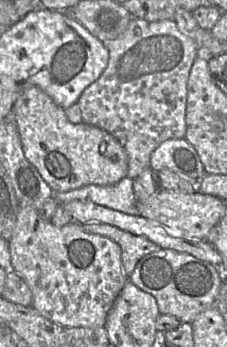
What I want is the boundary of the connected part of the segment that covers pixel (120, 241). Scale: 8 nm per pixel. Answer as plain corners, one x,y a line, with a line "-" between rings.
87,223
82,225
82,229
88,234
109,238
120,246
122,267
127,276
132,274
141,258
161,249
145,237
133,235
109,224

